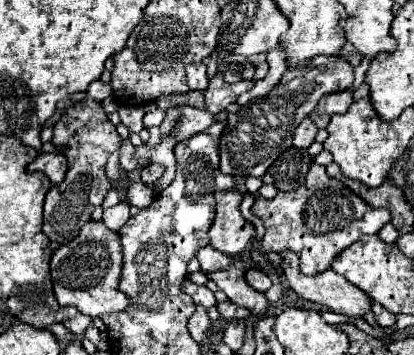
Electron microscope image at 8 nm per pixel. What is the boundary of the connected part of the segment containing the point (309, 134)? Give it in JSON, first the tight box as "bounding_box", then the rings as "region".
{"bounding_box":[294,118,316,148],"region":[[[304,118],[302,120],[302,124],[296,128],[296,132],[294,132],[294,146],[296,148],[308,148],[312,142],[314,142],[314,136],[316,136],[316,126],[308,120],[308,118]]]}

